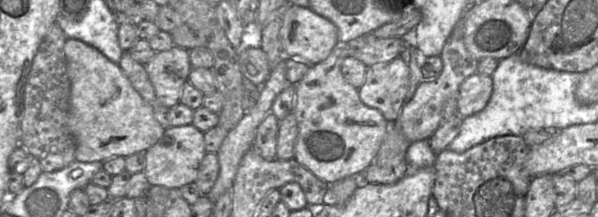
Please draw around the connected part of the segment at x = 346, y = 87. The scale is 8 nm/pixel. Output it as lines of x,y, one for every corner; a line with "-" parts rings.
338,42
325,60
310,65
308,72
294,85
295,104
292,112
298,125
294,159
328,184
344,177
359,177
362,180
362,173
374,162
389,125
381,111
364,104
358,89
344,79
341,64
348,56
348,49
342,49
343,43

